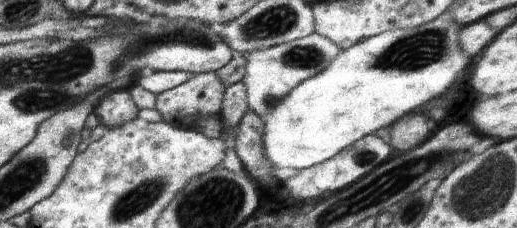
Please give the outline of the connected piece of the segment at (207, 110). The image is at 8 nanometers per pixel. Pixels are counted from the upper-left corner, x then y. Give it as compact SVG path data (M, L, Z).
M215 72L196 73L190 80L179 84L176 88L157 94L155 109L162 115L162 121L166 124L196 131L194 126L198 118L210 118L219 113L225 90L226 84L220 82Z

